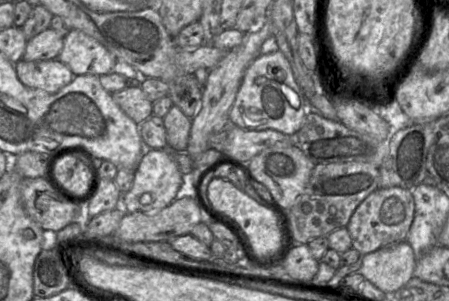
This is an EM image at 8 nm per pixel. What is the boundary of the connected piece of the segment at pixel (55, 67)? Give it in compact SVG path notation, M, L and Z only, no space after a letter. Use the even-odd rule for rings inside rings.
M21 59L14 64L21 83L29 88L56 93L74 78L67 65L59 59L45 61L25 61Z

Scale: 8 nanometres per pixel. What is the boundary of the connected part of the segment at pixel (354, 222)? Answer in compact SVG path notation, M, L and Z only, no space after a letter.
M402 187L378 188L359 204L346 226L351 236L352 248L363 256L406 241L414 215L415 203L411 189Z

